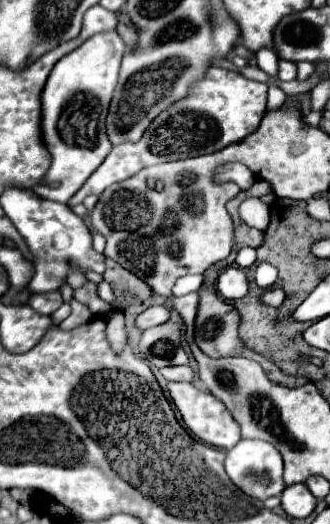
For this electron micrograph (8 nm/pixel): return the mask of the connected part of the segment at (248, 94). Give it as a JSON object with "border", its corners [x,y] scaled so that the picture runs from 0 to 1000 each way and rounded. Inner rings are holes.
{"border":[[[636,130],[630,145],[582,164],[582,179],[570,179],[570,187],[533,195],[521,206],[509,206],[509,214],[491,214],[455,237],[424,271],[339,279],[339,290],[321,298],[297,328],[285,328],[267,347],[218,374],[206,393],[218,397],[242,389],[267,370],[309,370],[327,355],[394,340],[430,321],[636,294],[685,282],[691,275],[709,275],[715,267],[733,267],[788,240],[788,229],[806,214],[806,172],[806,160],[752,153],[715,134]]]}

